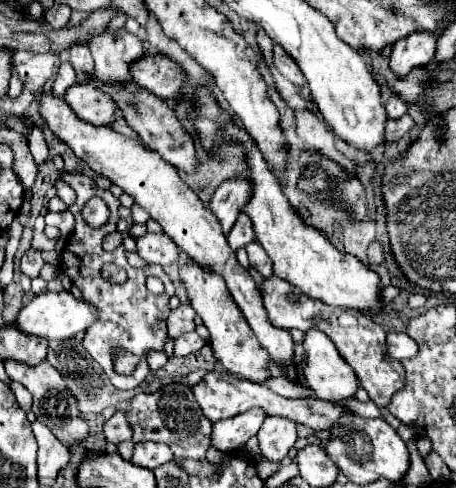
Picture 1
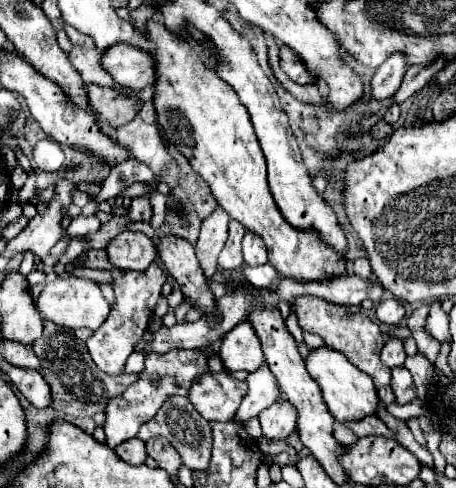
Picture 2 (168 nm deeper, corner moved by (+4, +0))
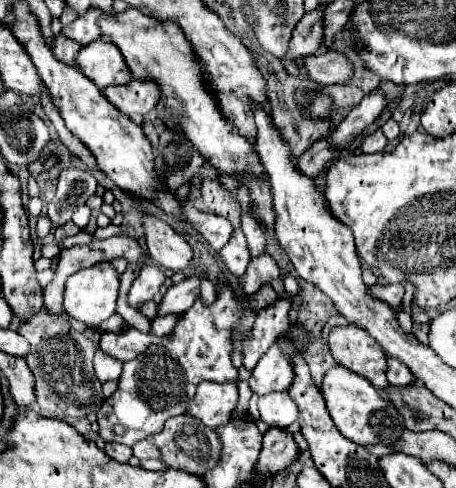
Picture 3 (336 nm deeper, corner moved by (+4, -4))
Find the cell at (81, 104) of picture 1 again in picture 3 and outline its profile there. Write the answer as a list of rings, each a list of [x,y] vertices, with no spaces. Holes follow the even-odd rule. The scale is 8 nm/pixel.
[[[132,78],[126,86],[112,86],[102,92],[110,104],[132,120],[150,114],[160,98],[160,90],[154,82],[140,82],[136,78]]]

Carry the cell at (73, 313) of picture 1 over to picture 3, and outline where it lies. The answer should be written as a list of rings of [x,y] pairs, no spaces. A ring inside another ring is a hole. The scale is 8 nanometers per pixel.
[[[96,264],[92,268],[78,270],[74,276],[70,276],[70,280],[66,280],[64,286],[64,306],[62,306],[64,314],[68,318],[84,322],[88,328],[98,328],[98,324],[102,324],[114,314],[118,286],[120,286],[120,278],[110,264]]]

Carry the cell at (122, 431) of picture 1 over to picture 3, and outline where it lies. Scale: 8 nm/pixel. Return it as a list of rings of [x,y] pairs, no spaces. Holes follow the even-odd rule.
[[[222,286],[216,302],[204,306],[198,298],[174,328],[164,346],[150,346],[144,354],[124,364],[118,390],[104,400],[98,410],[98,426],[104,442],[118,442],[134,446],[150,434],[162,430],[166,418],[178,416],[188,410],[196,386],[202,380],[226,382],[236,380],[238,370],[230,362],[232,340],[230,330],[246,316],[244,296],[230,286]]]

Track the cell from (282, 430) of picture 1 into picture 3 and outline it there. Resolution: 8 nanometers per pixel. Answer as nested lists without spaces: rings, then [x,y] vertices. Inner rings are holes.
[[[274,392],[262,396],[258,400],[258,410],[262,422],[274,428],[288,428],[292,422],[298,420],[298,408],[286,392]]]

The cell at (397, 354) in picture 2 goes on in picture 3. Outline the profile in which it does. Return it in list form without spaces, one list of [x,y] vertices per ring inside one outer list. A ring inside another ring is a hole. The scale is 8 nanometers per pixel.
[[[388,356],[388,370],[386,370],[388,382],[392,386],[406,386],[412,380],[412,372],[410,368],[406,368],[406,364],[402,364],[400,360],[394,360],[394,356]]]

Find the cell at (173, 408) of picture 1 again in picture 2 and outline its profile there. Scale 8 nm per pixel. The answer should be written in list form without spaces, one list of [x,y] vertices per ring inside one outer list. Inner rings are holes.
[[[172,396],[170,400],[166,400],[166,406],[160,408],[160,412],[154,416],[154,420],[146,422],[146,426],[140,428],[140,434],[138,434],[140,440],[148,440],[148,438],[154,438],[154,436],[166,438],[178,450],[182,462],[190,470],[208,468],[210,452],[212,452],[212,428],[206,420],[202,420],[202,416],[196,412],[196,408],[190,404],[188,398]]]

